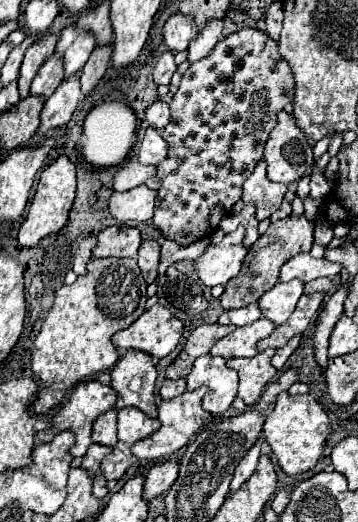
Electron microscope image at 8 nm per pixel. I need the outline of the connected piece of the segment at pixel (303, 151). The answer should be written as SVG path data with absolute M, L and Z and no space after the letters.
M285 110L279 112L279 122L265 144L263 160L267 162L269 180L281 184L303 178L313 166L313 148Z

